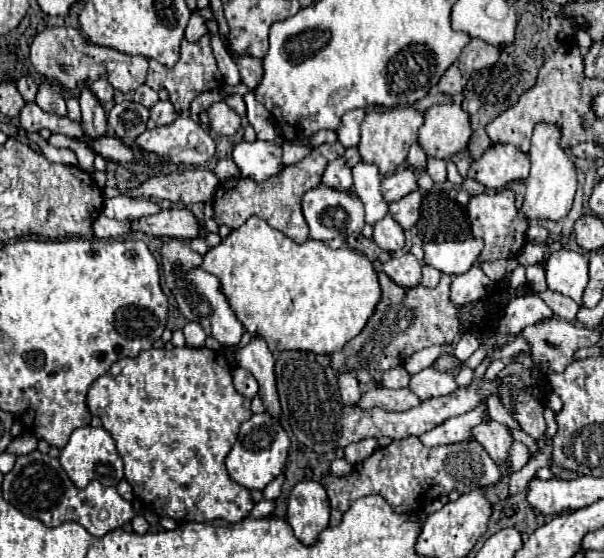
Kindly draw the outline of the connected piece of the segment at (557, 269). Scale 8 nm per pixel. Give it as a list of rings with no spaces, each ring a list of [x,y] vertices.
[[[560,249],[546,261],[546,281],[556,293],[568,295],[574,301],[582,301],[582,293],[588,281],[588,257],[580,251]]]

